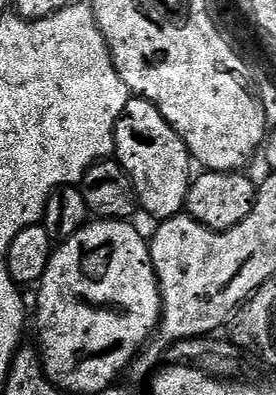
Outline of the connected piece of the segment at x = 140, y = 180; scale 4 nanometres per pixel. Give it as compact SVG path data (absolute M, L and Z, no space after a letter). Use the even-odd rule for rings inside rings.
M130 97L116 124L113 154L127 172L142 211L151 214L158 222L176 218L184 211L193 179L192 155L157 106L145 98Z

